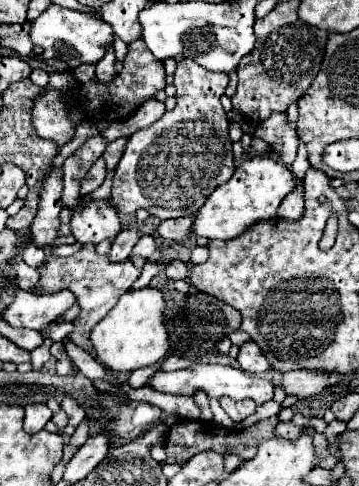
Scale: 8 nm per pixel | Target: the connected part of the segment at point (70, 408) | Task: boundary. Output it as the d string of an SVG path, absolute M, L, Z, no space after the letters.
M66 396L66 398L62 400L62 410L68 414L70 426L78 426L78 424L84 420L84 416L86 416L84 408L82 408L76 400L72 400L70 396Z

